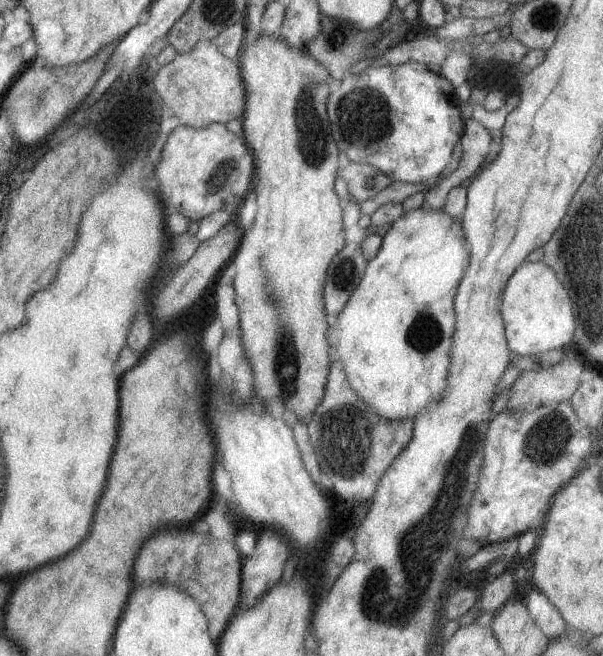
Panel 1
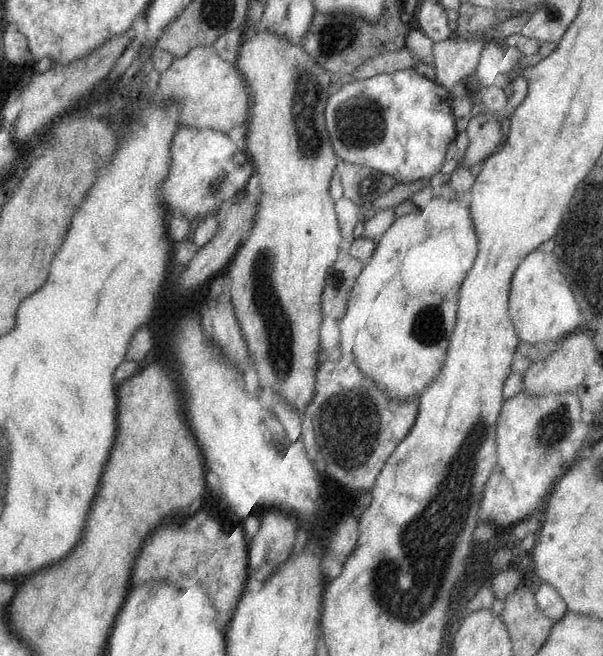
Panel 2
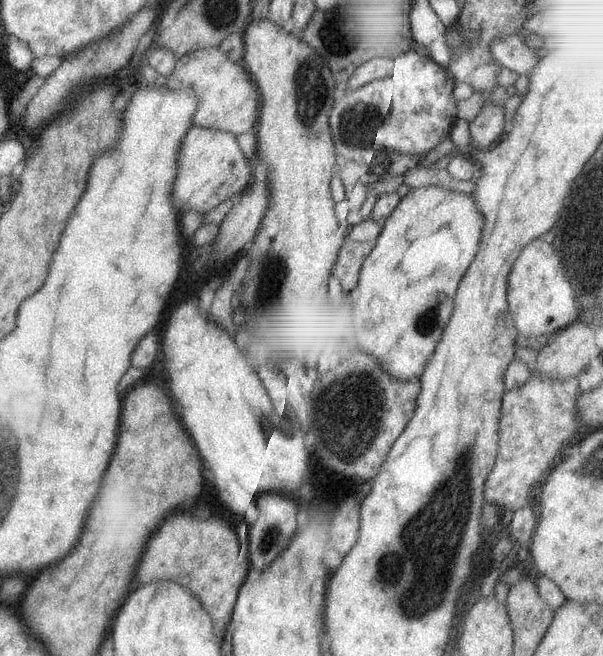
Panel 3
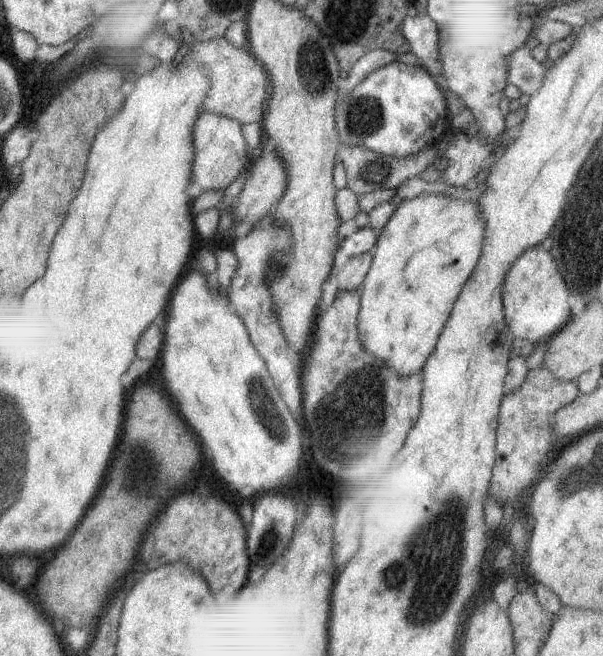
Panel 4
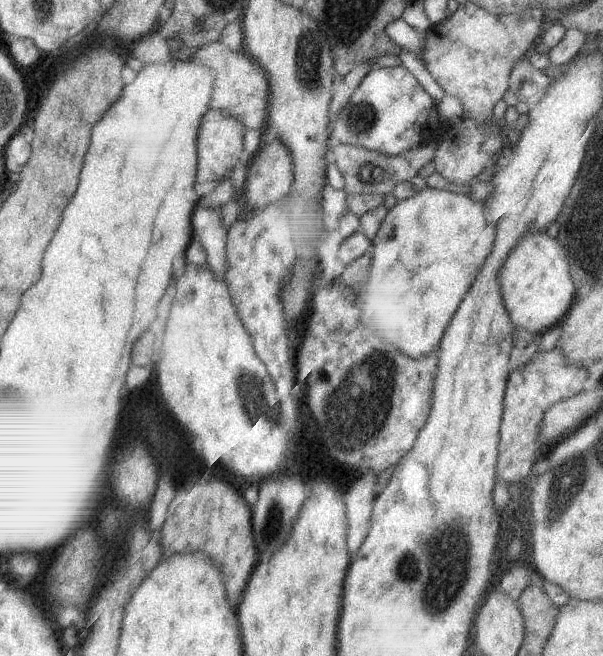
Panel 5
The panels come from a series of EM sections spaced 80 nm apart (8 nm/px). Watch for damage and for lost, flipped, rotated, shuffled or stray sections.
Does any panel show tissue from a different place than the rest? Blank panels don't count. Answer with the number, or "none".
none

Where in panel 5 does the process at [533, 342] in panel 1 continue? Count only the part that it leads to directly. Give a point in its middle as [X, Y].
[536, 281]

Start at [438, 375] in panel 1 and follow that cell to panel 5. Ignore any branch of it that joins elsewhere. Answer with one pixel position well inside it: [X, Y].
[429, 247]

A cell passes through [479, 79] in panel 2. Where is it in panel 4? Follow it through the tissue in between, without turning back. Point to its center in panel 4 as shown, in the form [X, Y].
[524, 71]

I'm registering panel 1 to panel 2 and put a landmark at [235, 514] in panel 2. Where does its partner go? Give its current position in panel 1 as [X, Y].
[239, 507]

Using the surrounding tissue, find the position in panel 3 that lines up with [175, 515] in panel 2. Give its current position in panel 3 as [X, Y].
[176, 519]

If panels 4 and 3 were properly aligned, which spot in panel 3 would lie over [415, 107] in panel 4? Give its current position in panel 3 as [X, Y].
[418, 96]

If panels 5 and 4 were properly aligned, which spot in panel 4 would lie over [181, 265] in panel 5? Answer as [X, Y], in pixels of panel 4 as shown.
[186, 260]

